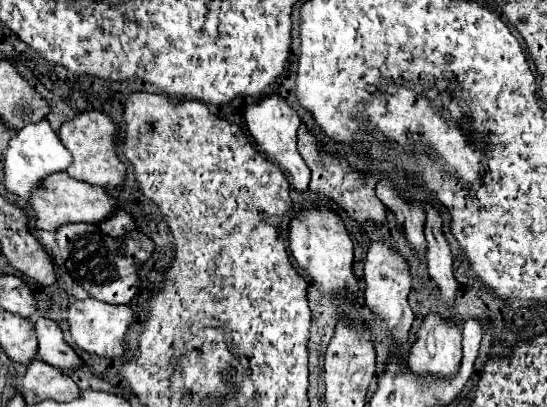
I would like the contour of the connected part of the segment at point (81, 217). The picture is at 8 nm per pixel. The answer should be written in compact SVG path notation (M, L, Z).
M57 172L57 174L47 176L33 188L33 192L27 200L27 206L35 214L35 228L53 232L61 224L67 224L67 222L97 224L97 222L105 220L117 208L117 200L109 198L101 186L91 186L87 182L69 178L65 172Z

